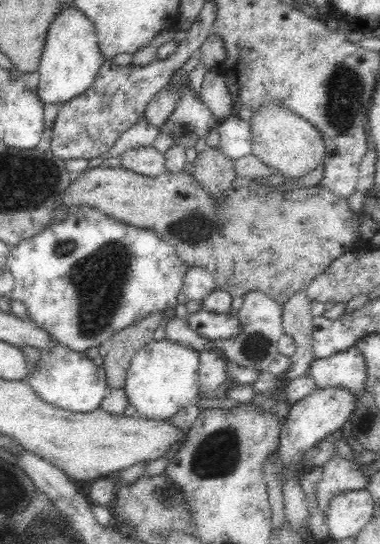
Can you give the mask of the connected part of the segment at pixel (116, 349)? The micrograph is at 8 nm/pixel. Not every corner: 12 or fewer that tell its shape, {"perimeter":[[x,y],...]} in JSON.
{"perimeter":[[164,312],[131,322],[109,340],[107,386],[124,388],[133,355],[163,325]]}

